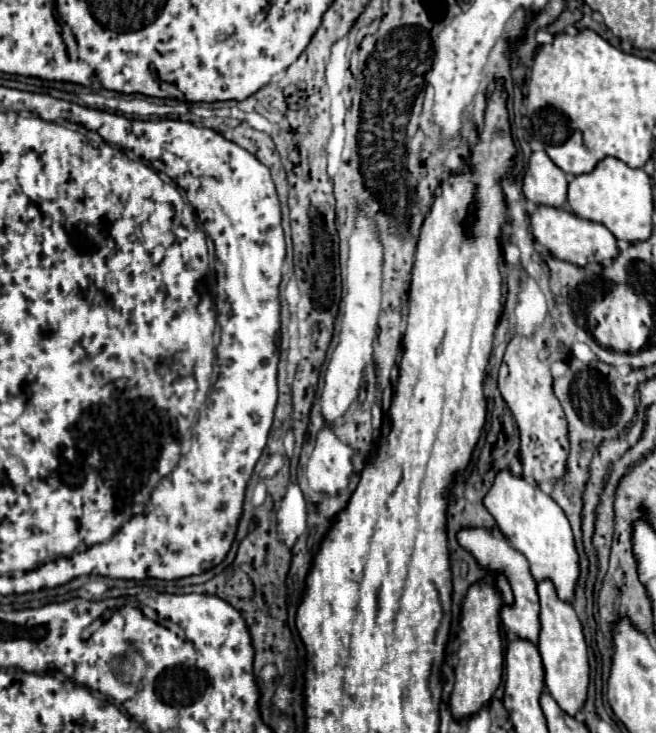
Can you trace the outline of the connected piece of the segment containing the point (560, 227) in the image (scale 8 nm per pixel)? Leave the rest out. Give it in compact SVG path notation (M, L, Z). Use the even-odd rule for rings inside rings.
M539 205L533 213L529 213L529 221L531 221L531 233L533 233L535 241L539 241L551 255L555 255L561 261L583 267L593 261L599 263L603 259L613 259L617 255L617 243L615 243L617 239L613 237L613 233L607 227L581 219L581 217L569 213L567 209Z

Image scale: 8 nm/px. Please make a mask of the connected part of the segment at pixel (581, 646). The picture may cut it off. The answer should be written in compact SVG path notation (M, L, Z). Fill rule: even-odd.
M539 581L537 593L541 601L541 631L539 631L539 643L537 649L543 659L545 669L545 687L553 695L553 699L559 703L563 711L569 715L575 715L585 699L587 699L587 687L589 687L589 663L587 663L587 645L583 637L581 623L571 607L571 603L561 601L553 589L551 581Z

